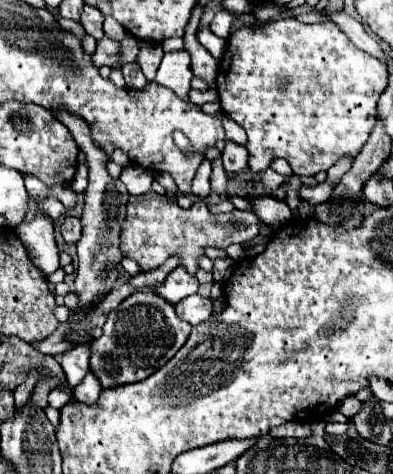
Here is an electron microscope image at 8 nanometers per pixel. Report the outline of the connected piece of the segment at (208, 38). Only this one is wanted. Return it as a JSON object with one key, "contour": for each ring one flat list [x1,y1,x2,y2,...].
{"contour":[[201,27,199,33,197,33,197,39,199,39,199,43,201,43,215,59,221,59,223,49,225,49,225,41,219,39,219,37,215,37,209,27]]}

